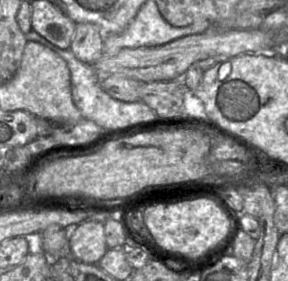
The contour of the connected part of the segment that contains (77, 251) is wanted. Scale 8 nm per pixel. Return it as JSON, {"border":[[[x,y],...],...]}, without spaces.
{"border":[[[84,221],[70,232],[69,256],[90,265],[97,265],[107,251],[103,221]]]}

